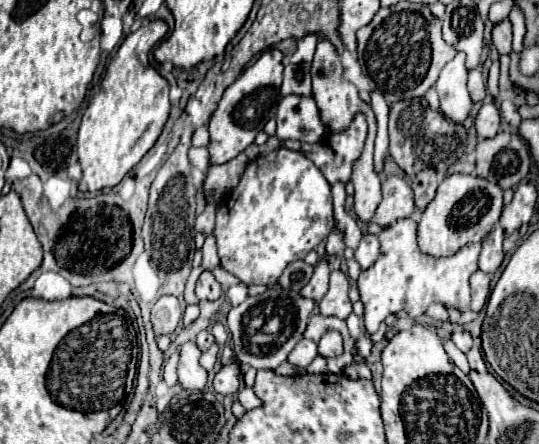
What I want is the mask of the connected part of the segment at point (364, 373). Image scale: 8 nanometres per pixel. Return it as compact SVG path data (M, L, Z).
M352 362L346 370L344 370L344 376L356 380L356 378L366 378L366 380L372 380L372 372L370 368L364 364L364 362Z

